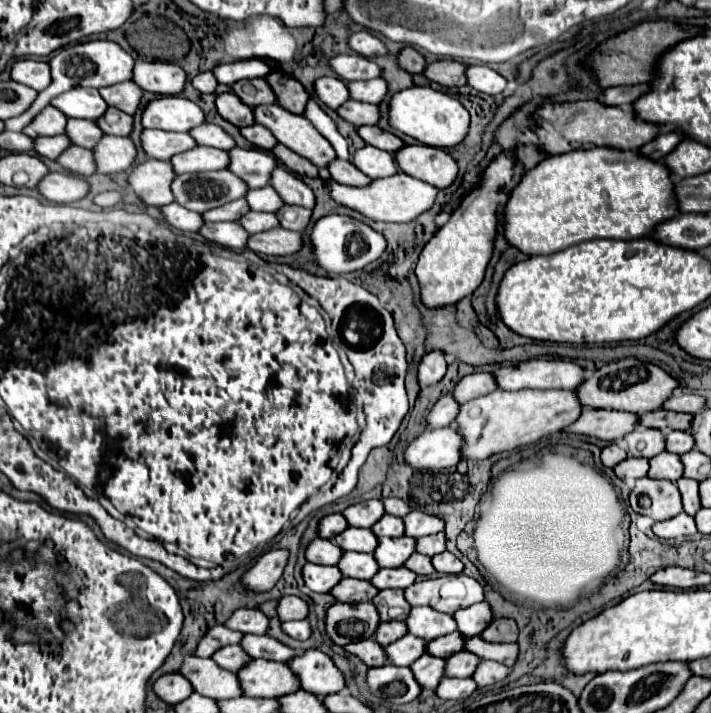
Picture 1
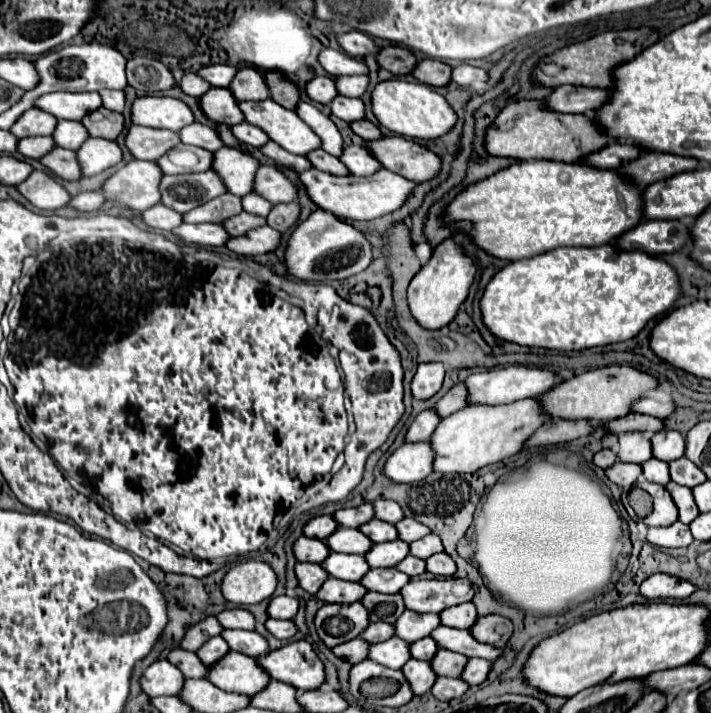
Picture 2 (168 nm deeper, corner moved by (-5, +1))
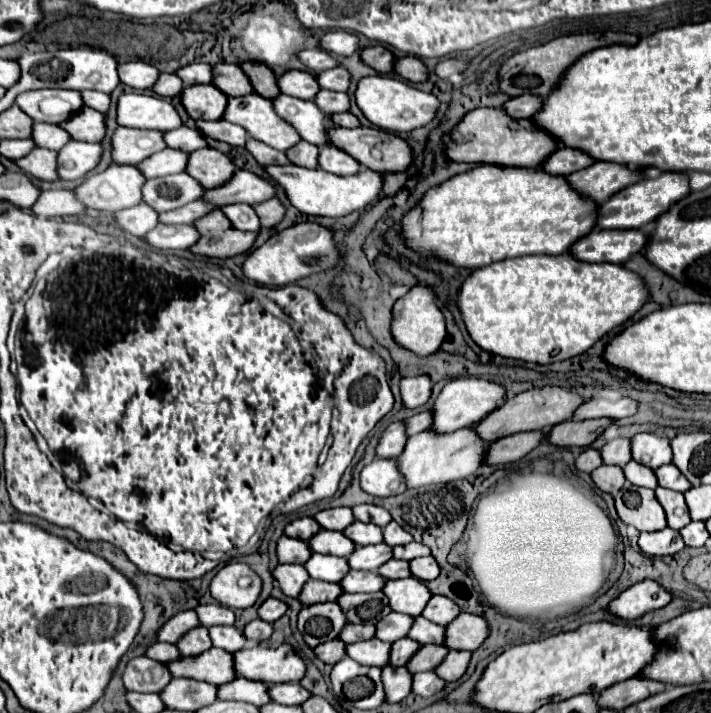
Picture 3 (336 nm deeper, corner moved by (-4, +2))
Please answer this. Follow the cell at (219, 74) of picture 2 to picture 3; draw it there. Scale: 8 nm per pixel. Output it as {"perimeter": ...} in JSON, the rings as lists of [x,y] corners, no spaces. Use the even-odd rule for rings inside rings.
{"perimeter":[[[188,64],[180,70],[176,70],[176,74],[184,80],[186,86],[212,84],[212,80],[214,80],[214,72],[212,72],[210,64]]]}

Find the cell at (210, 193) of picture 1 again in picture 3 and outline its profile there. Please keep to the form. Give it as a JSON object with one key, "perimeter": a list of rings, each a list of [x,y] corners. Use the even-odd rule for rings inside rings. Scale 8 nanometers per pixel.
{"perimeter":[[[188,172],[152,178],[144,184],[144,202],[156,208],[156,212],[176,210],[188,202],[200,200],[206,188]]]}

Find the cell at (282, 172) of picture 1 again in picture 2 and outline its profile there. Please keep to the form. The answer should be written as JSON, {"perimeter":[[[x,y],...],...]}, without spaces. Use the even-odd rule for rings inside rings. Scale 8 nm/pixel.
{"perimeter":[[[263,165],[257,169],[257,179],[253,183],[253,191],[265,197],[269,203],[291,203],[297,197],[295,185],[273,165]]]}

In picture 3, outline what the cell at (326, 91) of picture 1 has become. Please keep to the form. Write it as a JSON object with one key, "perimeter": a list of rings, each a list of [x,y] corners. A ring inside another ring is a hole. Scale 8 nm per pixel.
{"perimeter":[[[288,70],[278,78],[278,86],[282,94],[300,98],[300,100],[314,100],[320,92],[320,84],[314,74],[302,70]]]}

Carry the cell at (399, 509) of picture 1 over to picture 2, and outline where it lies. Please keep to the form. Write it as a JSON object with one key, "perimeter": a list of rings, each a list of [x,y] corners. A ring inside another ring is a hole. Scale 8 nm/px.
{"perimeter":[[[387,499],[373,501],[373,511],[375,511],[377,519],[393,523],[393,525],[403,519],[403,511],[401,511],[401,507],[395,501],[387,501]]]}

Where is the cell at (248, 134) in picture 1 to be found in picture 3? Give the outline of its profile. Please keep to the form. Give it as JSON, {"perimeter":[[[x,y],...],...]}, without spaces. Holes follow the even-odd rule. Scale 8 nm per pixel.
{"perimeter":[[[198,120],[196,124],[198,124],[202,134],[216,138],[216,140],[222,140],[222,142],[228,142],[230,146],[244,146],[248,140],[248,132],[242,126],[226,122],[226,120],[214,120],[214,122]]]}

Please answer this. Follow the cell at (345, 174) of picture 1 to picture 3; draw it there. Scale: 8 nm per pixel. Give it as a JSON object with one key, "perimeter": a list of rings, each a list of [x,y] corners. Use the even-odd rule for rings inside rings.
{"perimeter":[[[300,142],[296,146],[292,146],[290,150],[286,150],[286,156],[296,164],[296,166],[304,166],[304,168],[318,168],[318,146],[312,146],[308,142]]]}

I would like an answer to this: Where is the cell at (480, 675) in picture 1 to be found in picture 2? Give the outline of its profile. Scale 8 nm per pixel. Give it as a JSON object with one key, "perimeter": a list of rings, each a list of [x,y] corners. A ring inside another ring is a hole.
{"perimeter":[[[469,659],[463,673],[461,673],[461,679],[469,685],[481,685],[485,679],[487,679],[487,673],[491,671],[491,661],[485,661],[485,659]]]}

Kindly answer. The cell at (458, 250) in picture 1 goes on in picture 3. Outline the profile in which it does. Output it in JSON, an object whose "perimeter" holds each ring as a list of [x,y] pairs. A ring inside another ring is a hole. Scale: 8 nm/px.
{"perimeter":[[[418,284],[414,288],[408,290],[406,296],[402,296],[396,304],[394,304],[394,320],[392,320],[392,336],[394,340],[420,354],[420,356],[426,356],[426,354],[432,354],[440,348],[444,336],[446,336],[446,320],[436,304],[438,296],[436,296],[436,288],[434,286],[428,286],[428,284]]]}

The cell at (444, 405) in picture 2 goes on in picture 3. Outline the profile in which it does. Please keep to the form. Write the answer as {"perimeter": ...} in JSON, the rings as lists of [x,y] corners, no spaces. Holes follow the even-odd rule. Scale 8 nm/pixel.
{"perimeter":[[[424,410],[424,412],[414,414],[412,418],[406,420],[408,436],[412,436],[412,434],[416,434],[416,432],[422,432],[422,430],[428,428],[432,422],[434,422],[434,410]]]}

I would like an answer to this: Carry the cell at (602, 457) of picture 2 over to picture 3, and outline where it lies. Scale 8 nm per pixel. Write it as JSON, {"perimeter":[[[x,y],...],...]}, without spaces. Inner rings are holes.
{"perimeter":[[[588,448],[586,452],[582,452],[578,458],[576,458],[576,468],[582,470],[582,472],[592,472],[596,470],[598,466],[602,466],[602,456],[598,450],[594,448]]]}

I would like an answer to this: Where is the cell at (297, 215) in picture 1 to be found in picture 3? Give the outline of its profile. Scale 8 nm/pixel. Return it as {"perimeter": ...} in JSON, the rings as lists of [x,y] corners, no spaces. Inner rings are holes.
{"perimeter":[[[272,198],[272,200],[266,200],[264,204],[256,204],[256,214],[260,216],[260,222],[264,228],[274,228],[282,222],[282,218],[286,216],[286,206],[278,200],[278,198]]]}

